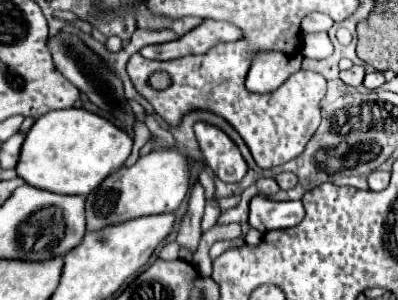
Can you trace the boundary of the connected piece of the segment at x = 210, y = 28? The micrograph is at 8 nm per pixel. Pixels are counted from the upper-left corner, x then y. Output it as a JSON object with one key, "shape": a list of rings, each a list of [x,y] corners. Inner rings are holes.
{"shape":[[[204,20],[200,26],[194,30],[186,32],[184,36],[164,42],[164,44],[150,44],[140,50],[140,54],[148,60],[172,60],[180,58],[186,54],[202,54],[208,52],[212,46],[220,42],[230,42],[238,40],[242,34],[236,26],[228,22],[214,22],[214,20]]]}

